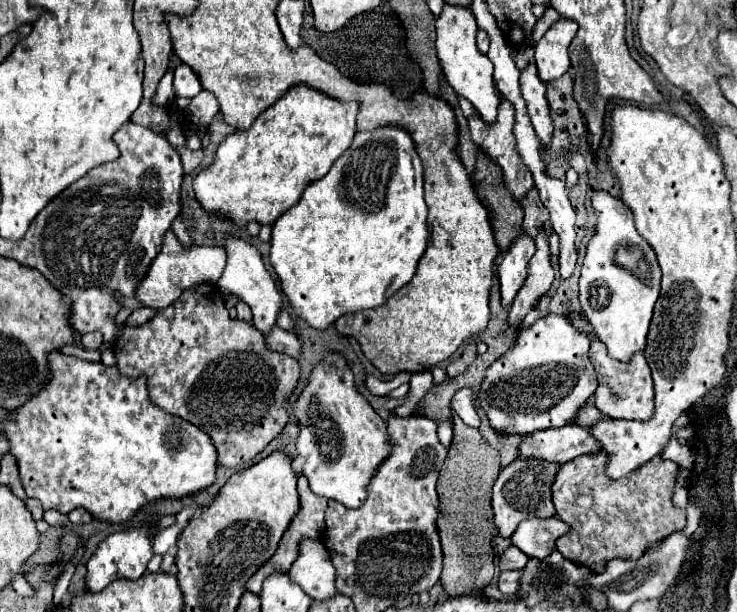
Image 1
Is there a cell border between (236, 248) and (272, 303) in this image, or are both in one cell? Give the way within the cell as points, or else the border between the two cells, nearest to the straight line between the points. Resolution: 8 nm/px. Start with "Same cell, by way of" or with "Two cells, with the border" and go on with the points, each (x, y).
Same cell, by way of (249, 293)

